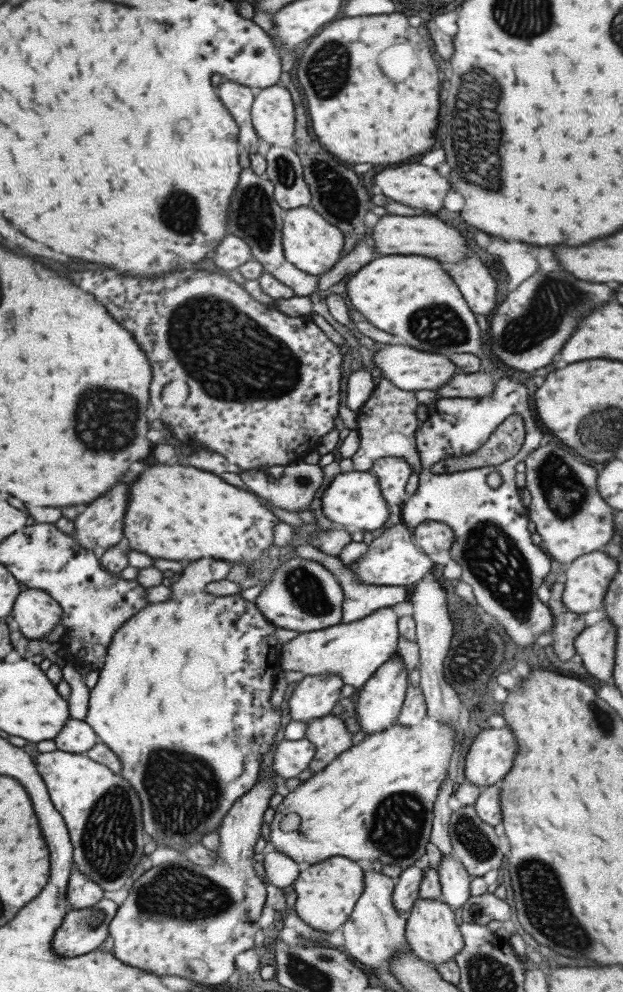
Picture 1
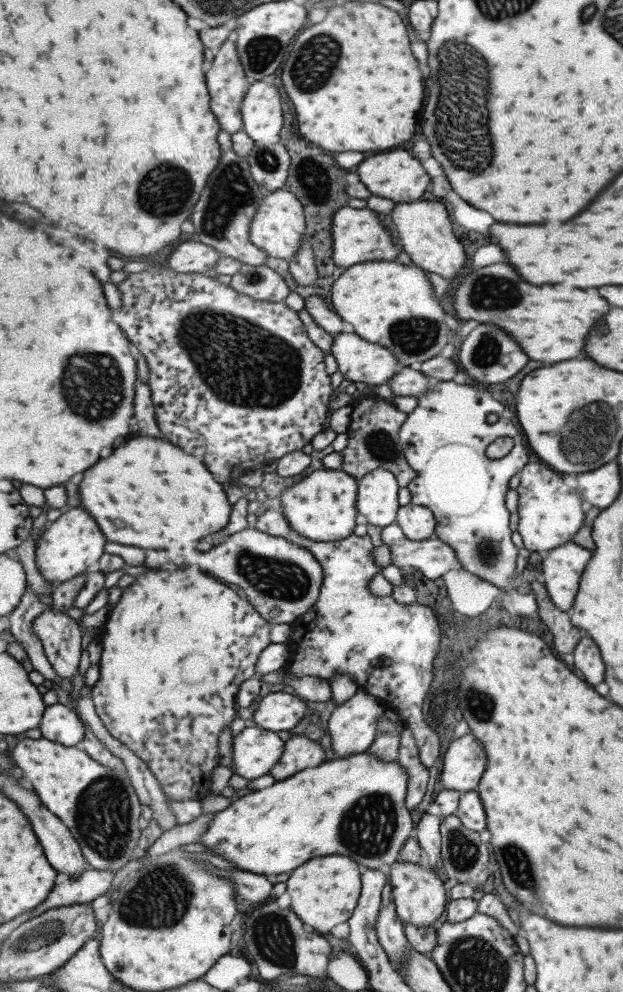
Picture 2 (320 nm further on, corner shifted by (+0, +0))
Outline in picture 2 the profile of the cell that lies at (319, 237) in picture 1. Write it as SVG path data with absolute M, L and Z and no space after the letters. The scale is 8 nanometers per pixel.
M285 188L265 192L249 223L248 239L251 244L265 251L268 256L286 261L295 254L301 241L304 241L305 219L302 204Z

